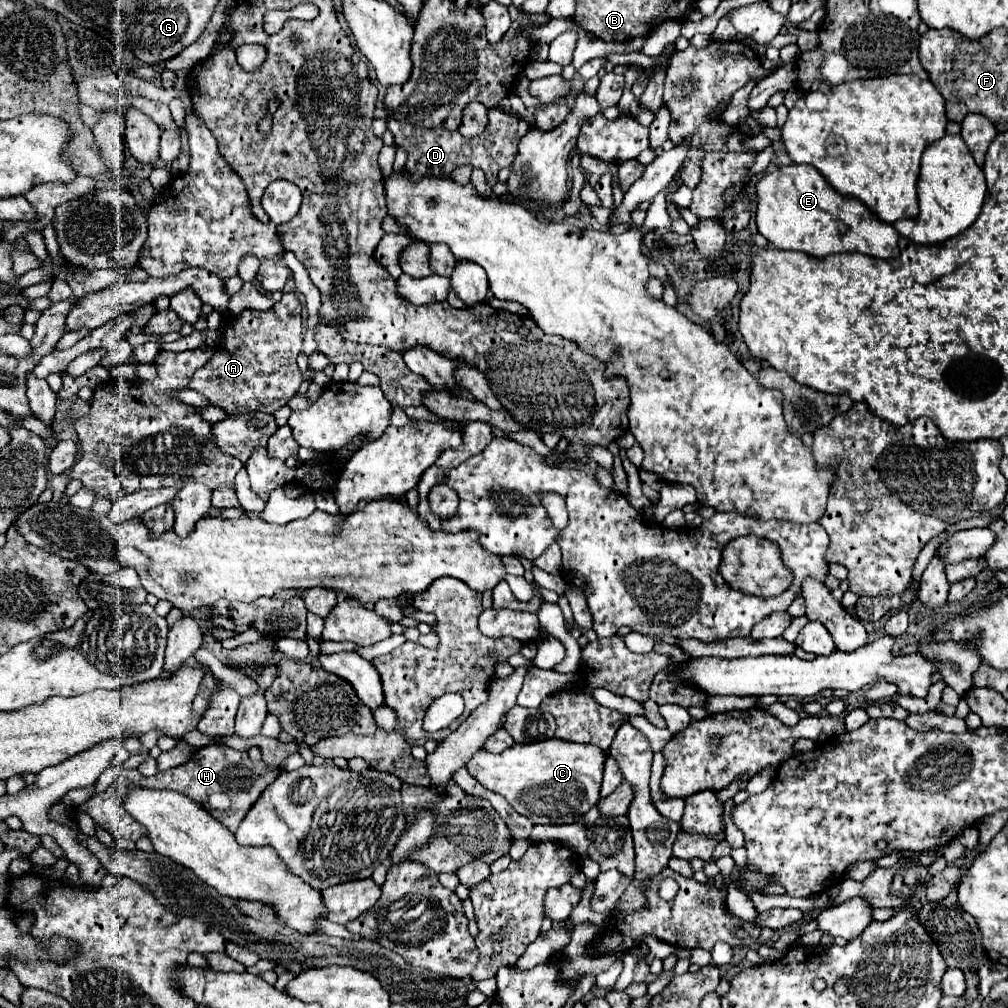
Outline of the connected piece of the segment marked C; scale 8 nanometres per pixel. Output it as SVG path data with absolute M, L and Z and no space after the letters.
M560 739L540 743L514 743L494 755L480 749L466 765L470 775L486 789L500 793L520 815L532 817L534 825L566 825L584 815L600 799L604 751Z

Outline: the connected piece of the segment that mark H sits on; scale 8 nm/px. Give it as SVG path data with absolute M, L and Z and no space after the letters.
M208 745L196 749L188 763L166 769L164 773L156 773L154 777L142 777L136 769L130 771L124 769L124 777L120 777L120 783L132 781L146 787L174 789L186 793L190 799L198 801L214 819L218 819L222 825L226 825L230 831L236 833L248 809L256 803L262 791L280 775L280 771L282 771L280 767L268 767L262 759L252 763L246 751L236 751L228 745Z

